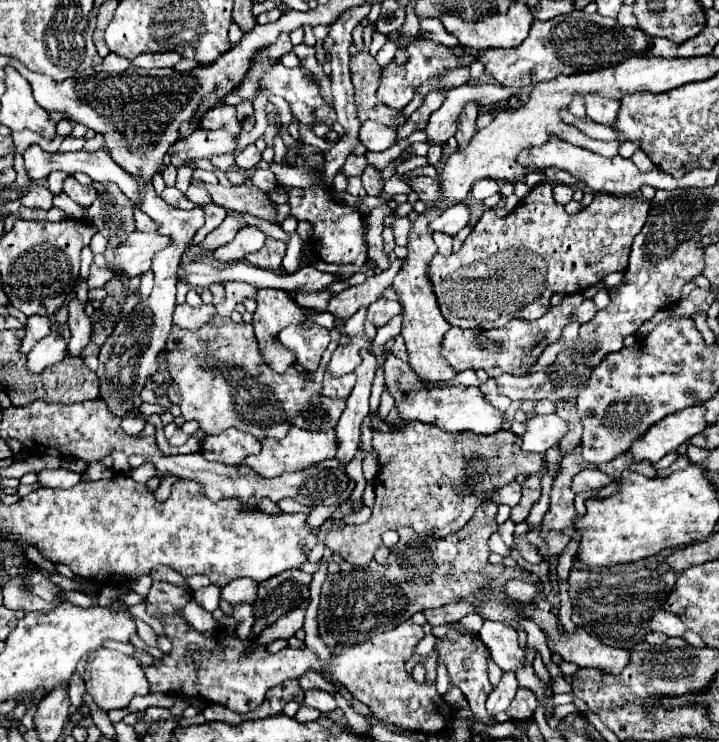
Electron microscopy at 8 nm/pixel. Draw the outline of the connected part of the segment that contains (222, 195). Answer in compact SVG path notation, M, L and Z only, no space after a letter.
M192 180L190 184L194 186L202 186L214 204L226 208L226 210L234 210L234 212L250 212L258 218L270 220L276 216L276 208L272 208L272 200L268 198L268 194L264 194L258 188L246 188L242 186L232 186L232 188L224 188L222 184L212 186L206 184L202 180Z

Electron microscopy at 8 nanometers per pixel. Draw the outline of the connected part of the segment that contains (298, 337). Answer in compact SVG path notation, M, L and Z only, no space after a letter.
M314 324L314 328L286 326L280 332L280 343L296 354L298 364L314 372L330 344L330 334L328 328L322 328L318 324Z

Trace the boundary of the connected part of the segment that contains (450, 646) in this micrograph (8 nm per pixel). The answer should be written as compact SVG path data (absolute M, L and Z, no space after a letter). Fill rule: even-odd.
M452 622L452 624L444 624L438 628L432 628L432 634L436 636L436 652L438 652L438 662L446 664L448 676L450 676L450 684L460 688L462 694L466 696L472 712L476 714L476 718L484 724L490 722L490 716L486 714L484 702L488 698L488 694L492 692L492 684L488 680L488 648L486 644L482 644L482 640L478 640L476 632L466 630L460 622Z

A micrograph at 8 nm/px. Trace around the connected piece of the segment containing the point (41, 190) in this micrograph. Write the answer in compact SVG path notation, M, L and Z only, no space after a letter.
M32 186L22 198L22 206L34 210L50 210L52 208L52 192L46 186Z

